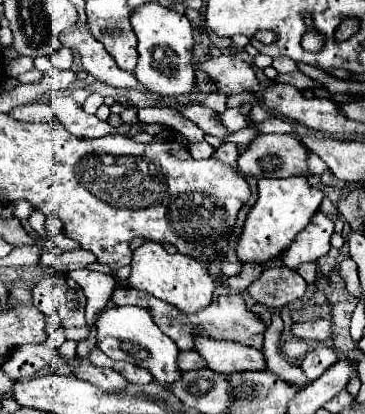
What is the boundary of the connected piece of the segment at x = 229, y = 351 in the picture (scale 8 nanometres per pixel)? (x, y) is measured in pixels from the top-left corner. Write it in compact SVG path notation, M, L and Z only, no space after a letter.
M203 335L195 337L195 351L207 361L209 369L231 375L237 371L265 371L267 363L261 351L231 343L231 341L217 341L207 339Z

